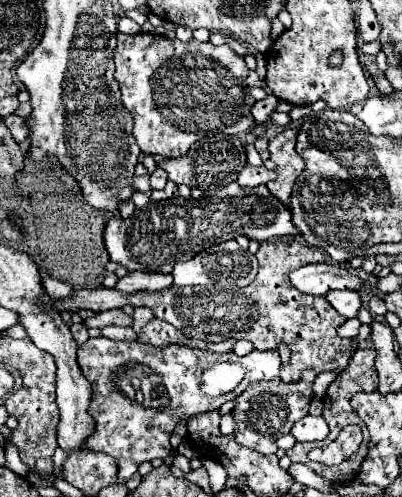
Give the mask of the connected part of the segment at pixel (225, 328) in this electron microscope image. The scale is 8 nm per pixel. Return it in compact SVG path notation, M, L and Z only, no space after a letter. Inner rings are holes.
M273 239L261 243L257 251L259 259L259 273L255 281L245 287L223 287L223 285L207 285L197 289L177 289L171 285L161 291L139 291L139 293L117 293L115 289L99 287L93 291L75 291L71 297L59 299L63 311L75 309L89 309L89 311L107 311L107 309L121 309L125 305L133 307L149 307L157 317L165 319L167 323L183 329L185 335L193 339L201 339L207 343L219 343L229 337L251 341L253 347L275 349L279 343L285 343L291 349L289 362L281 367L280 379L285 383L295 383L301 379L305 369L319 373L331 371L341 373L349 363L353 351L341 349L341 337L337 335L337 327L345 323L341 317L323 297L303 295L297 293L285 281L293 269L307 265L307 263L323 263L323 253L309 245L291 239Z

